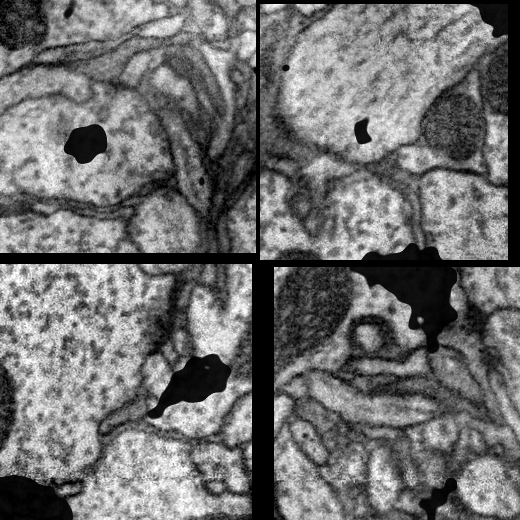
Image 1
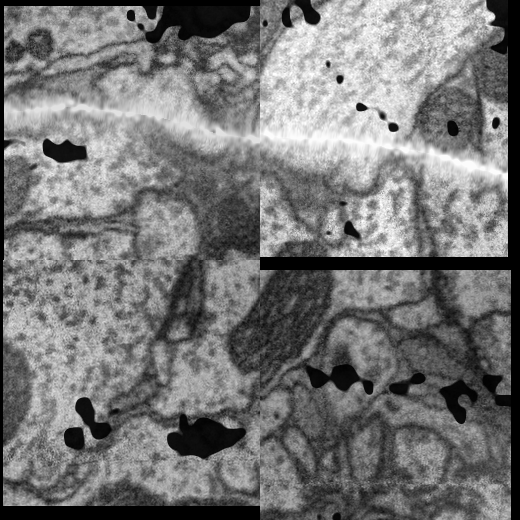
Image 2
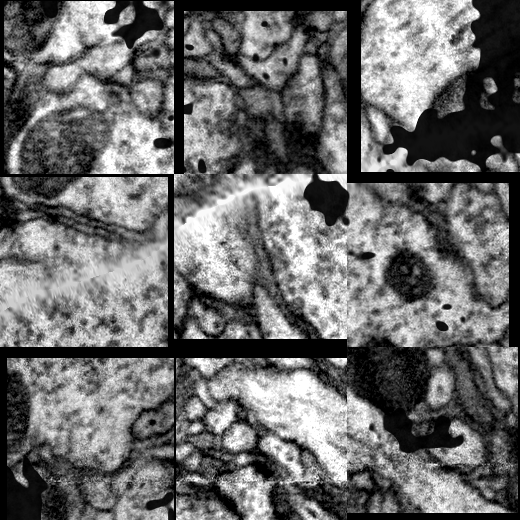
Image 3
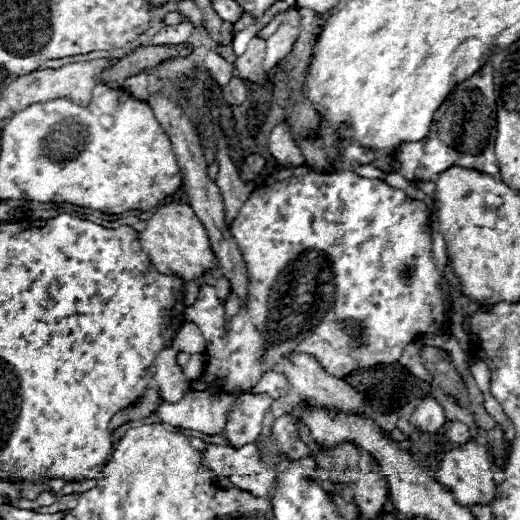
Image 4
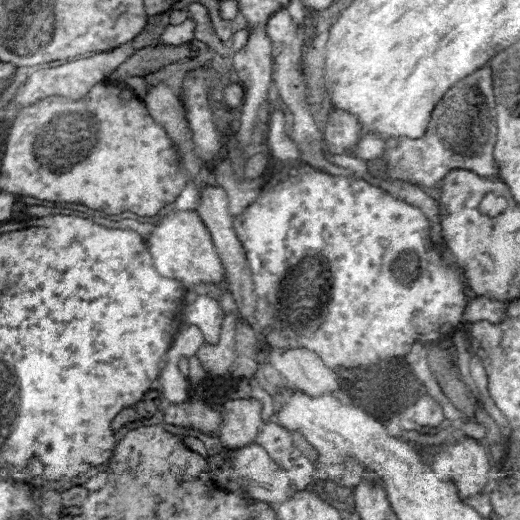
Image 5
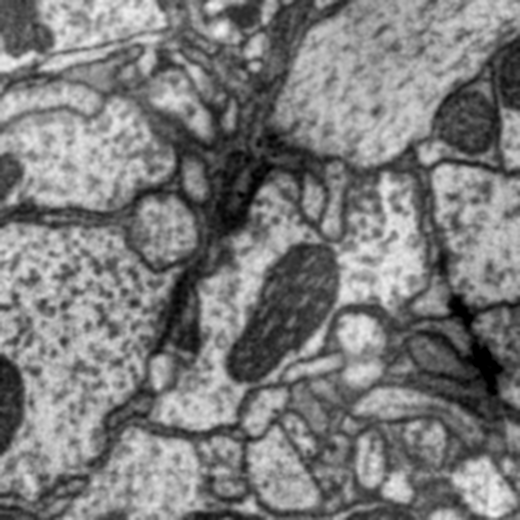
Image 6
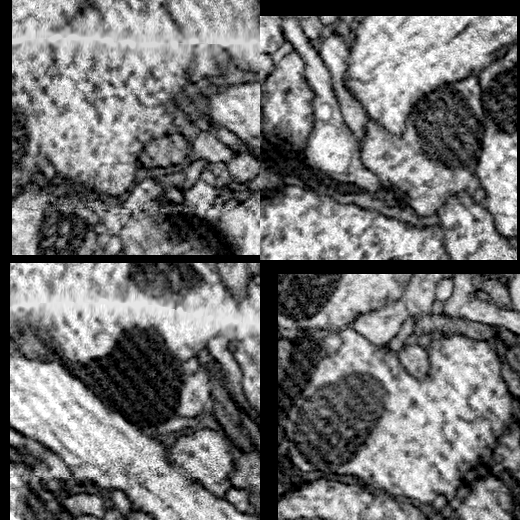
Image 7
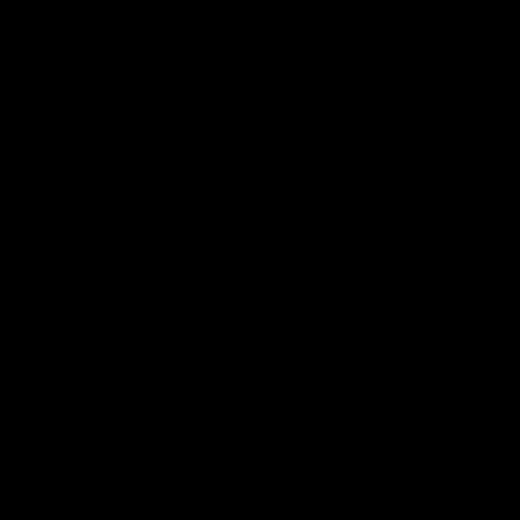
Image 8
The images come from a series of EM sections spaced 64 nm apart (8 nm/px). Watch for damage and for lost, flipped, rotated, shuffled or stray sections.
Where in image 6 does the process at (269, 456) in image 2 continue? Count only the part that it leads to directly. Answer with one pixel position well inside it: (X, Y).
(276, 472)

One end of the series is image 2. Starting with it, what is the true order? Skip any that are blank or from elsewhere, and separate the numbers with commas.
2, 6, 1, 4, 5, 3, 7

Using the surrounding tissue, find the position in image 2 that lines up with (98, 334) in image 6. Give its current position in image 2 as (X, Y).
(106, 320)

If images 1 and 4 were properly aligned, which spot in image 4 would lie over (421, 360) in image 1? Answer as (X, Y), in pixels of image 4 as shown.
(408, 354)

